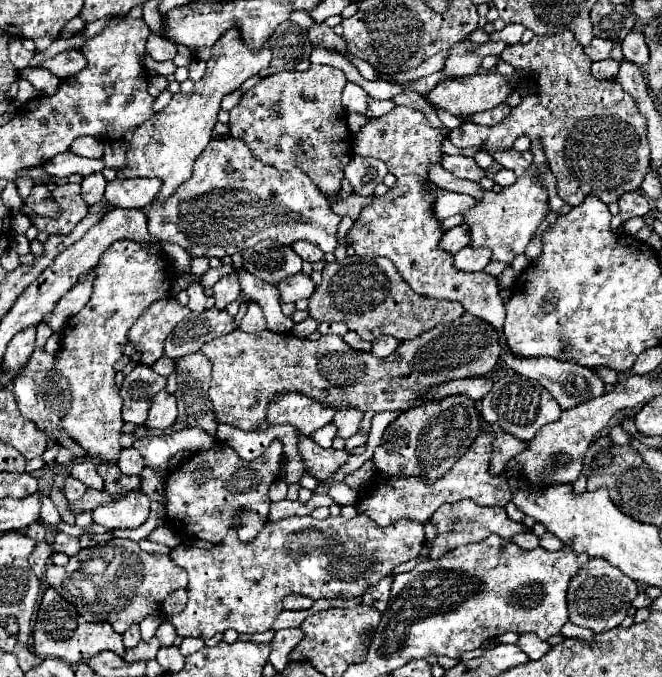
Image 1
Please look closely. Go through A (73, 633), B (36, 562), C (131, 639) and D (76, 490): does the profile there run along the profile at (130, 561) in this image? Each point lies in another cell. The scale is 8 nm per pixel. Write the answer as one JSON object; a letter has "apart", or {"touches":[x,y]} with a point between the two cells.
{"A":{"touches":[81,614]},"B":{"touches":[45,570]},"C":{"touches":[129,627]},"D":"apart"}

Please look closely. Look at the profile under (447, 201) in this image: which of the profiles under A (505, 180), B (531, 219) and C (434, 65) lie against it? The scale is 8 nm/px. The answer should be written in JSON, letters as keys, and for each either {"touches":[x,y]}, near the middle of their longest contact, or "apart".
{"A":"apart","B":{"touches":[472,207]},"C":"apart"}

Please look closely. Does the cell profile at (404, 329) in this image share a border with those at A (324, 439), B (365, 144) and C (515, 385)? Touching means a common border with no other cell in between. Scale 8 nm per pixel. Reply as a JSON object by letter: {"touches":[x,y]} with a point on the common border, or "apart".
{"A":"apart","B":{"touches":[407,282]},"C":"apart"}

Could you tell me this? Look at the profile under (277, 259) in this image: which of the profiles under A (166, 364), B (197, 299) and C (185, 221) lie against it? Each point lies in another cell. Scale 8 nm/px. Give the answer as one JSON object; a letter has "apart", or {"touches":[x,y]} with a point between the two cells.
{"A":"apart","B":"apart","C":{"touches":[264,239]}}

